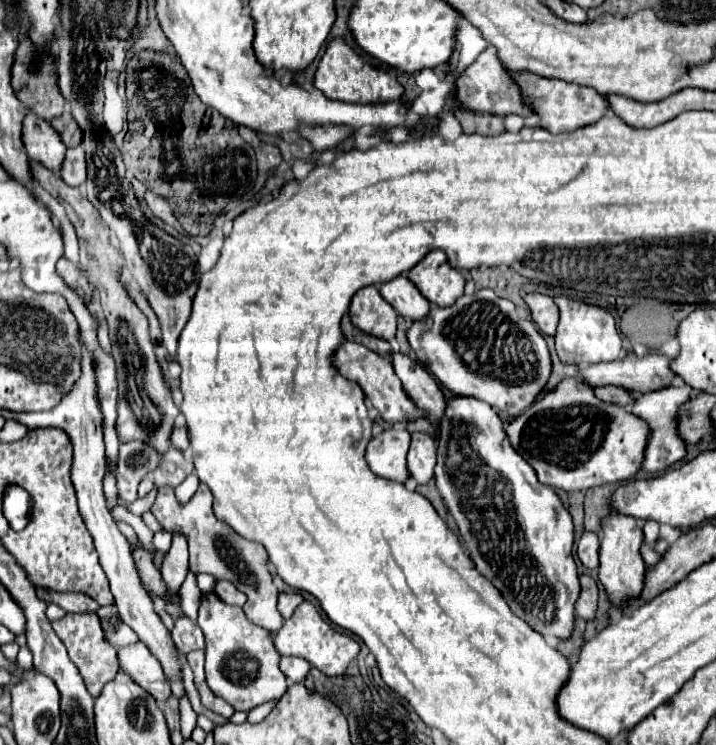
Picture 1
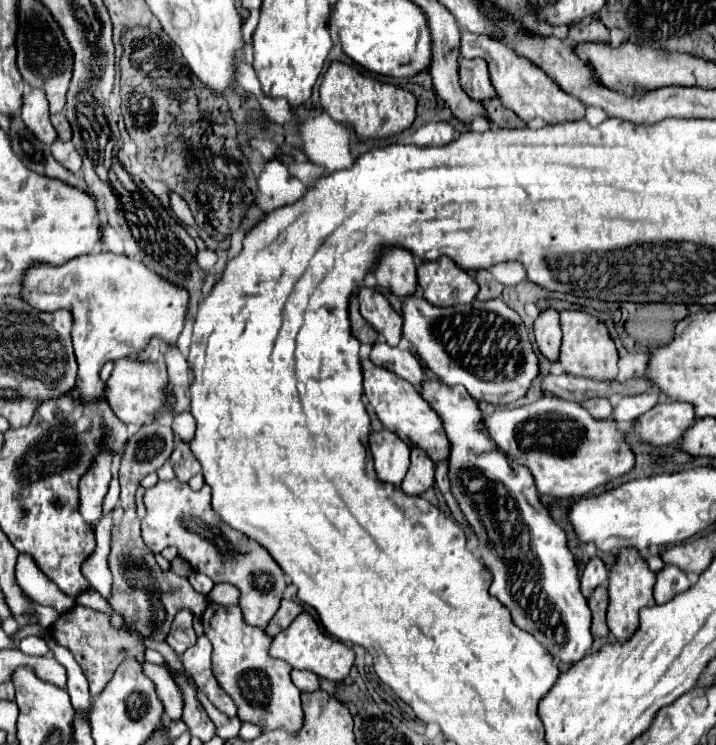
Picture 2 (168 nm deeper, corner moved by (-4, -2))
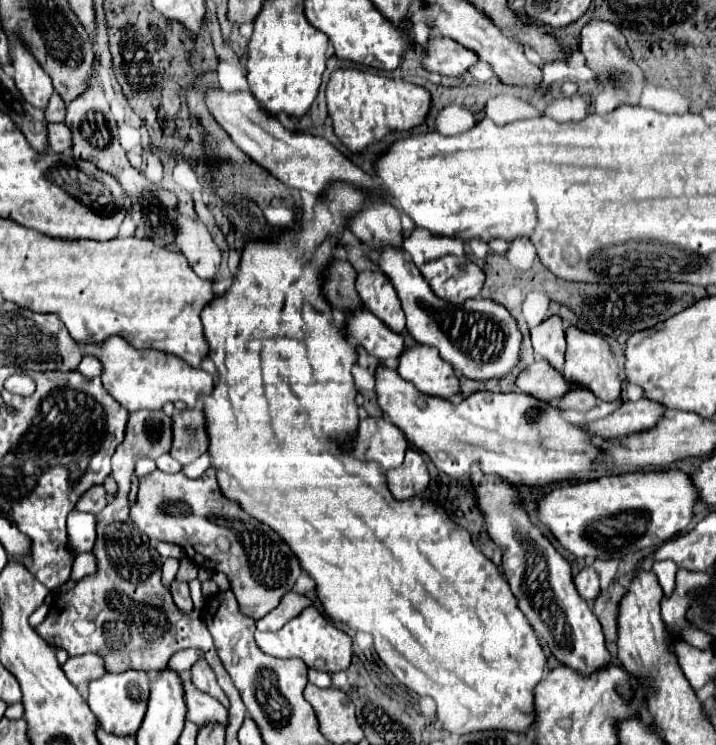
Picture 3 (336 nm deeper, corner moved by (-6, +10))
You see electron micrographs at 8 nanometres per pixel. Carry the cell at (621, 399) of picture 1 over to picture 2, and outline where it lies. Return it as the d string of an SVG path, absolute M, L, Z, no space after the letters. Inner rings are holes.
M590 398L590 400L584 400L582 404L588 408L588 412L594 418L610 418L614 412L614 406L610 404L608 398Z

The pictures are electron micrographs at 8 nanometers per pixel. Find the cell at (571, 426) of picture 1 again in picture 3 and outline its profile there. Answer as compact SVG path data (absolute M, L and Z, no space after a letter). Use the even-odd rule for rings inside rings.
M382 366L376 374L376 394L380 408L390 416L390 422L396 424L414 448L422 450L438 470L448 474L450 478L470 478L472 470L470 466L476 462L480 466L480 472L488 476L498 476L514 486L548 486L562 482L562 478L588 472L594 468L596 458L600 456L600 450L590 444L590 432L584 428L570 424L562 418L562 412L538 398L526 396L522 392L510 392L510 394L494 394L494 392L474 392L466 398L436 398L426 396L420 390L414 388L414 384L402 380L396 370Z

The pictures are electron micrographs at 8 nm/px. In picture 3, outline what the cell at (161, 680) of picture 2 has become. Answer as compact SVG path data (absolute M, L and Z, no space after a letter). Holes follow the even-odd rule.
M190 672L180 674L184 682L184 692L186 692L186 704L188 704L188 714L186 718L196 722L198 726L208 726L208 724L222 724L228 726L228 708L224 708L216 698L198 692L192 686Z

